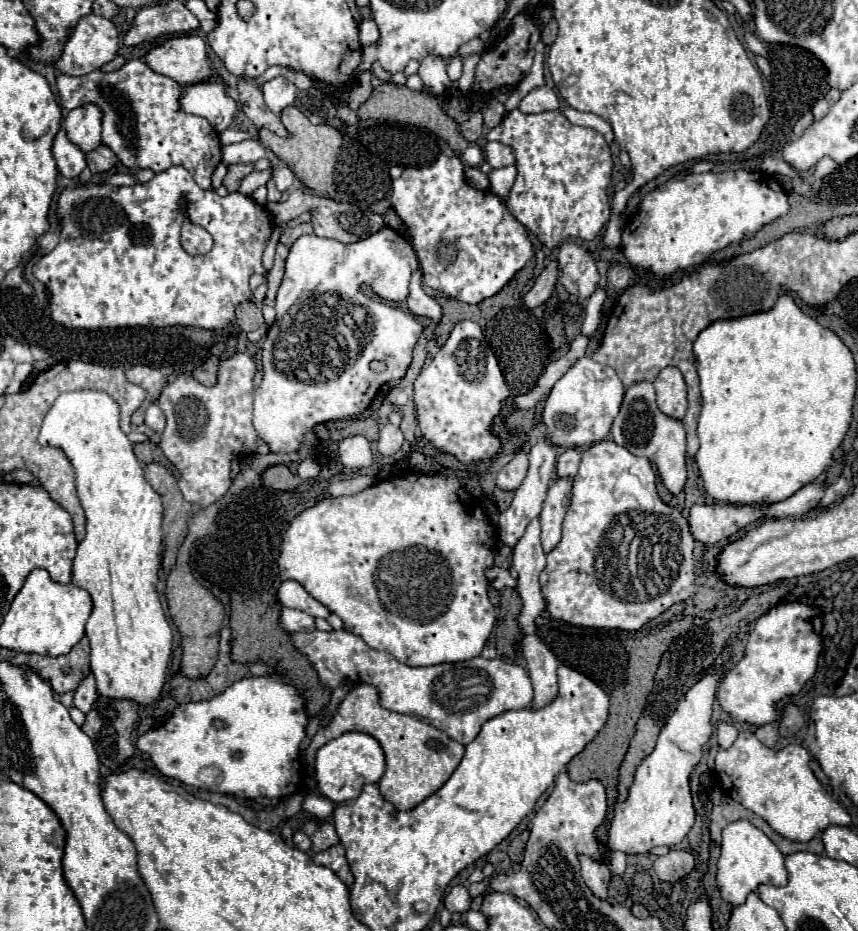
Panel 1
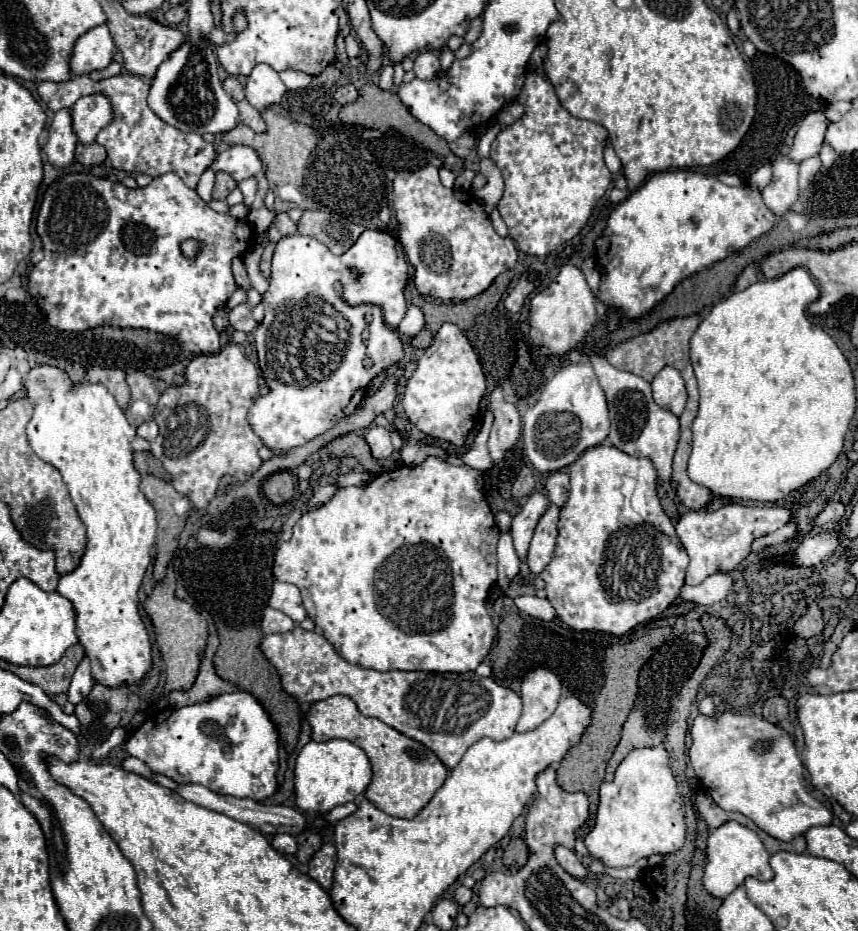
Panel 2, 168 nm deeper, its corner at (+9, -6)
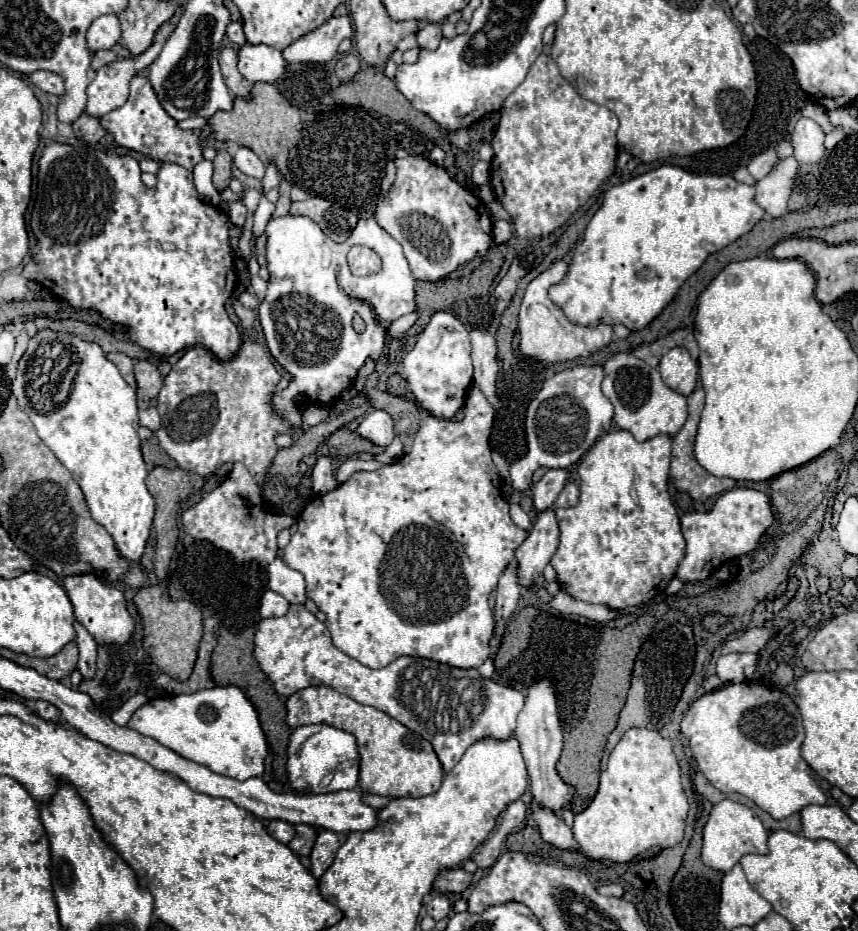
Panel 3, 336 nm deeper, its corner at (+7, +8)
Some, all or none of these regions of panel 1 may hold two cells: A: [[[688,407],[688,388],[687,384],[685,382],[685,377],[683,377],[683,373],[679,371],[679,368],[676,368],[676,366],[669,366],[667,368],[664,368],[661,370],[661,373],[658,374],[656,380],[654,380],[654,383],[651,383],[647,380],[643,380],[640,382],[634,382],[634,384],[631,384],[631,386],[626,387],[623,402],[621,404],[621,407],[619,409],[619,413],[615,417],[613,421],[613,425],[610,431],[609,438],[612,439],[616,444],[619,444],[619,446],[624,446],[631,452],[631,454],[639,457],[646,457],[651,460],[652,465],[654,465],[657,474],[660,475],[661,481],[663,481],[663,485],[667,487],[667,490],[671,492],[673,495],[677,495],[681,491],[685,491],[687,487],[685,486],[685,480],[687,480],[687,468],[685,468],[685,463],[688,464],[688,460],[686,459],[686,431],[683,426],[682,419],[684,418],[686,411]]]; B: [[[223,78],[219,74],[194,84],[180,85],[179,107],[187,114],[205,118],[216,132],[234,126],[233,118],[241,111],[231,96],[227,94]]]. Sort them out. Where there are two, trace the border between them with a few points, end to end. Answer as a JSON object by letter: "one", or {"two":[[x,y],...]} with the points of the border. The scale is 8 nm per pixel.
{"A":{"two":[[654,383],[653,389],[657,406],[668,415],[681,420]]},"B":"one"}

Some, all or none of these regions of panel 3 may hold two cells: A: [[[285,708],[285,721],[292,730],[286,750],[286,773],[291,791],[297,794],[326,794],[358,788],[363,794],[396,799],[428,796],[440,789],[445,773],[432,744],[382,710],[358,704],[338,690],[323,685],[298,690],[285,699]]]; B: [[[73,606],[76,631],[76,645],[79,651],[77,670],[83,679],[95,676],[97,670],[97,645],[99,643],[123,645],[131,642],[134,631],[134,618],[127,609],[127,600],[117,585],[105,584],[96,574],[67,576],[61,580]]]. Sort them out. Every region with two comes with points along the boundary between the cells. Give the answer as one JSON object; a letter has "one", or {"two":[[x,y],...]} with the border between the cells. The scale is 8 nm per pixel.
{"A":{"two":[[292,730],[307,723],[327,723],[347,731],[355,739],[359,756],[358,787]]},"B":{"two":[[75,621],[87,631],[98,643]]}}

